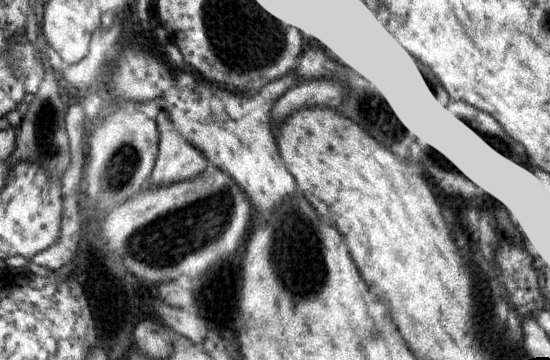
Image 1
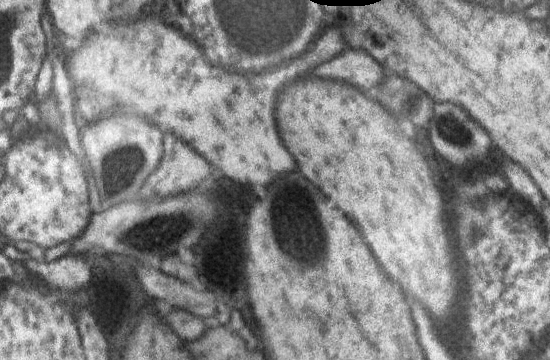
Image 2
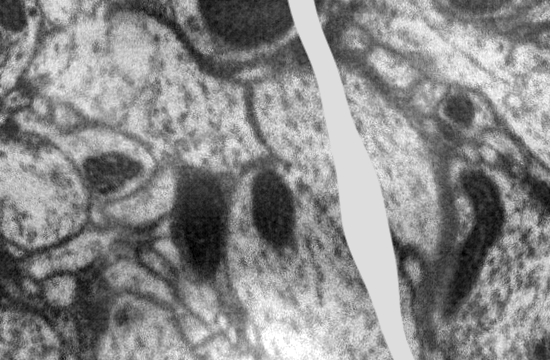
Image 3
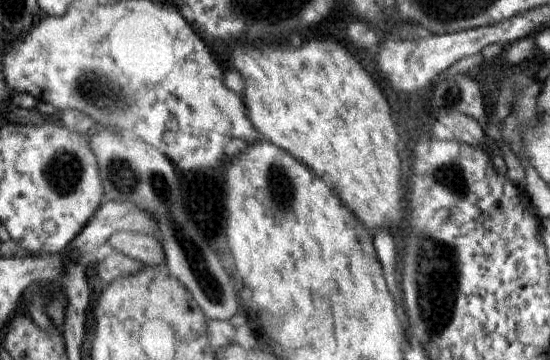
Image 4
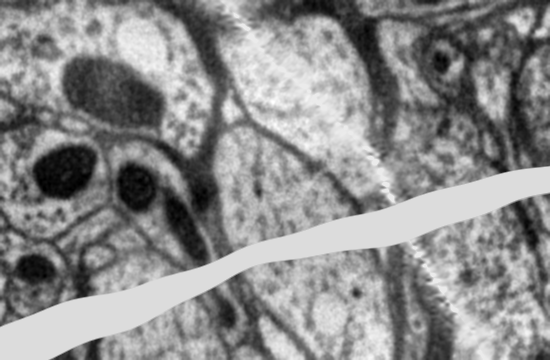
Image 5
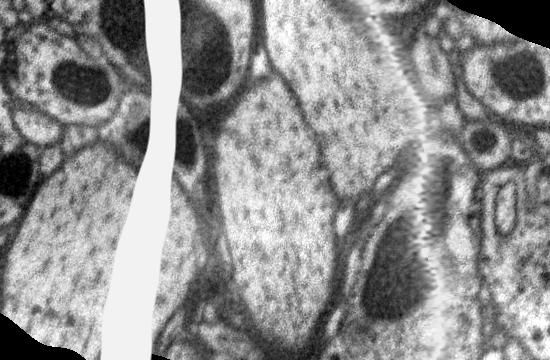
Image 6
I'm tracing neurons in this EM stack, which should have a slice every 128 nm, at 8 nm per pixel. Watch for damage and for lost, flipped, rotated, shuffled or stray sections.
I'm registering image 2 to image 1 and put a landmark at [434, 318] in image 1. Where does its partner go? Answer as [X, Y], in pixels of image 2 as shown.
[447, 305]

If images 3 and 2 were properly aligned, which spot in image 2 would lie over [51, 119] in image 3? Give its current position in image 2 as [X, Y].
[69, 115]

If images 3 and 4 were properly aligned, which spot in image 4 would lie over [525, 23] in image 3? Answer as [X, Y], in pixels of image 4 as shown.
[520, 24]

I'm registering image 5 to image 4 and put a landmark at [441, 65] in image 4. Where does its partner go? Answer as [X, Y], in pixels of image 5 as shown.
[430, 42]

